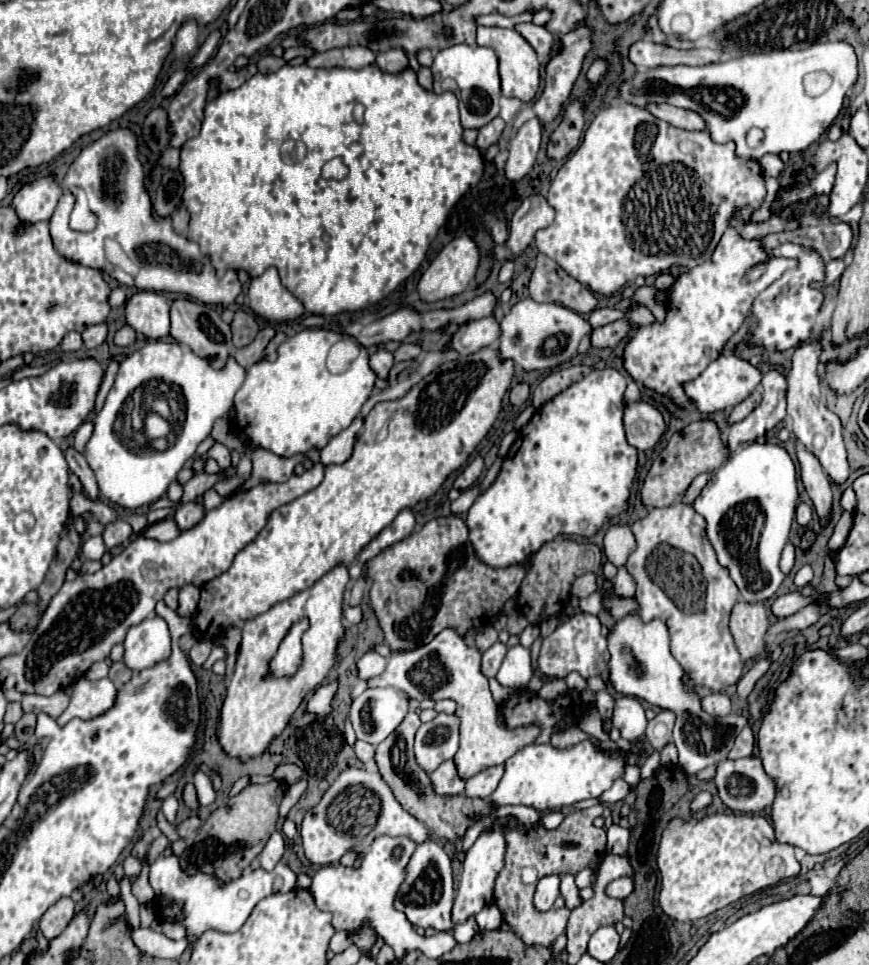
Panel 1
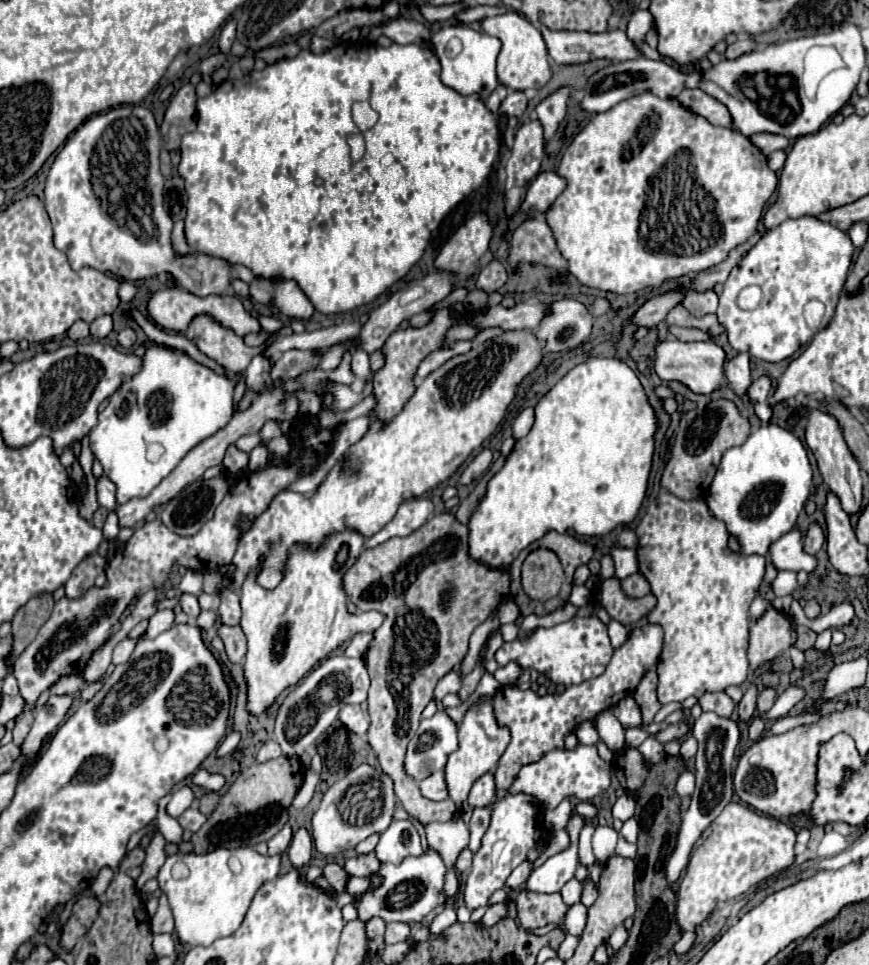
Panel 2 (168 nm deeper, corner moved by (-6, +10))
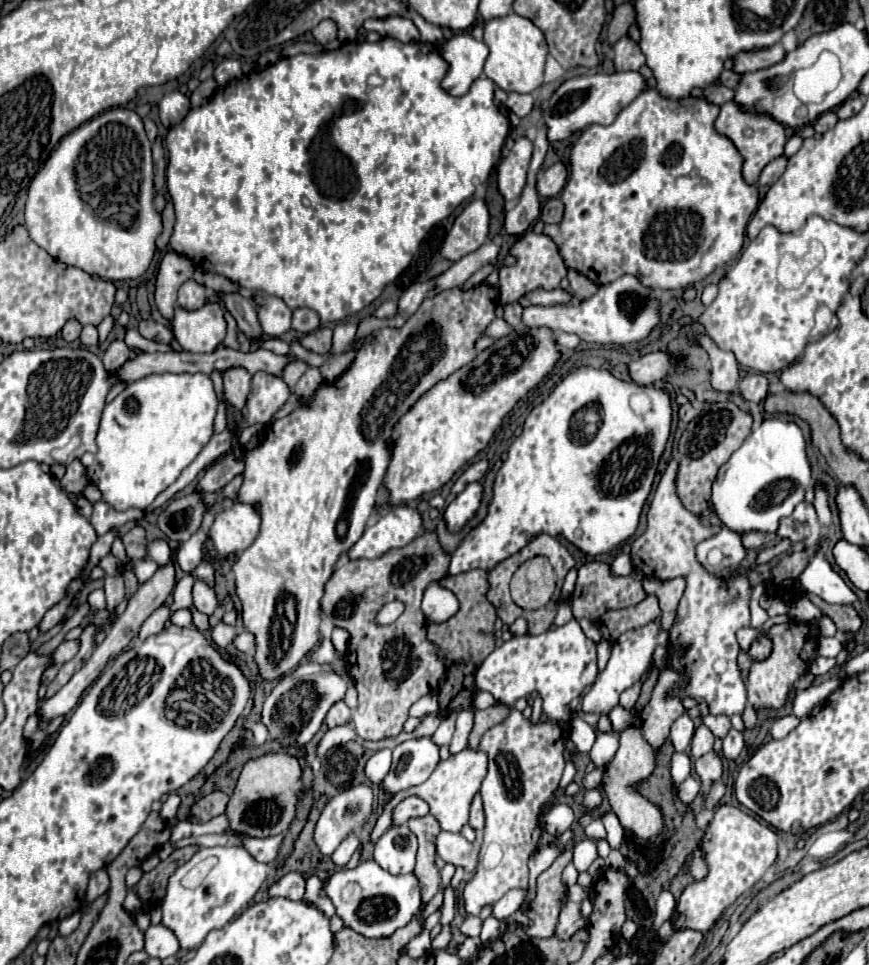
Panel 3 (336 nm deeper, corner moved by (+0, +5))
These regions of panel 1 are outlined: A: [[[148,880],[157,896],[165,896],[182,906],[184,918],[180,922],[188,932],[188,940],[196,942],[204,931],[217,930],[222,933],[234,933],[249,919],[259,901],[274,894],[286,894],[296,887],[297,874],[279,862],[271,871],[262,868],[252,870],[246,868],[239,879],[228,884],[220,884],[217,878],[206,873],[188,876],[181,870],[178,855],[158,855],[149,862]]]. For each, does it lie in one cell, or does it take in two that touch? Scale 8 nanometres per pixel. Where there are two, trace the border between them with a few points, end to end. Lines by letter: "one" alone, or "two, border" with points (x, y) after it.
A: one

